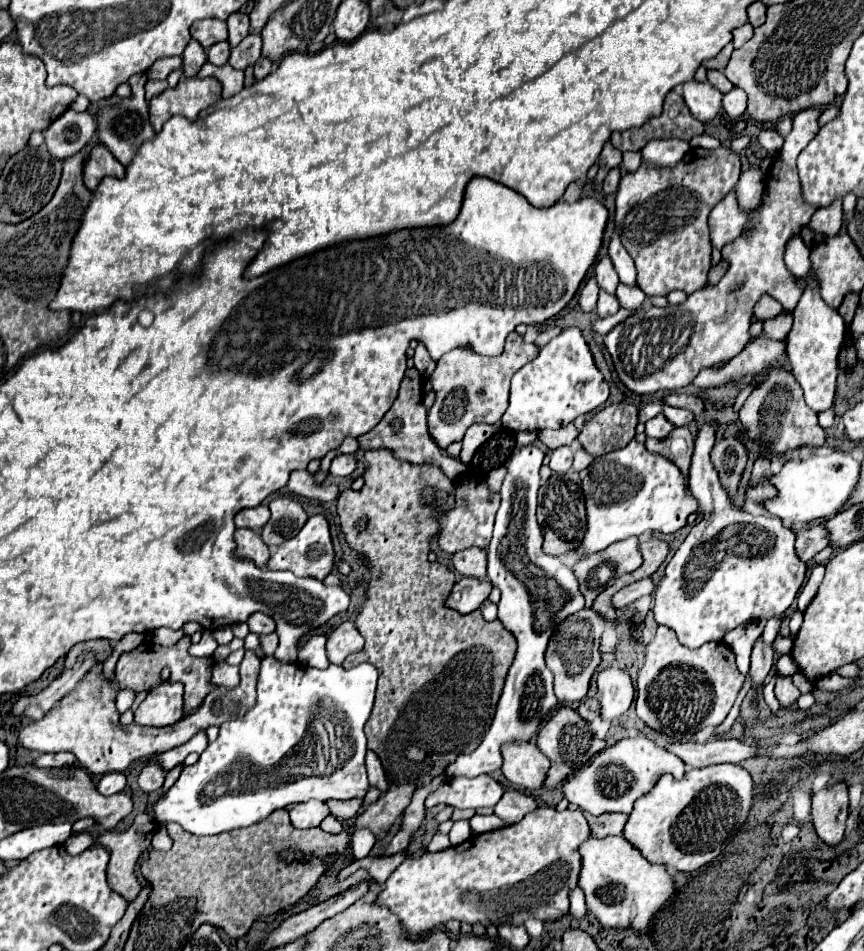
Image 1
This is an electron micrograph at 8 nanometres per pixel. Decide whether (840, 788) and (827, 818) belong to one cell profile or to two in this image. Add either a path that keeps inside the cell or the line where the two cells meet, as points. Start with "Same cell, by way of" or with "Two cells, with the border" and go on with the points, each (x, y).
Same cell, by way of (830, 795)

